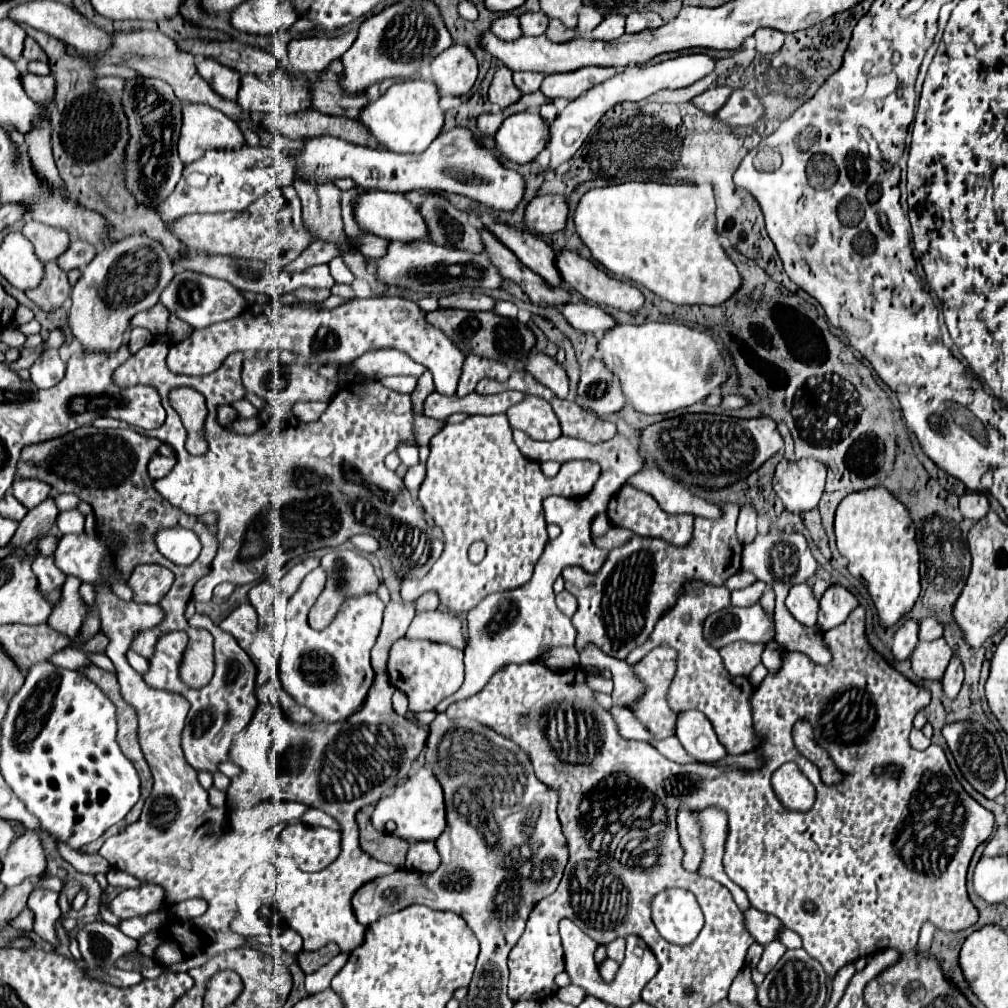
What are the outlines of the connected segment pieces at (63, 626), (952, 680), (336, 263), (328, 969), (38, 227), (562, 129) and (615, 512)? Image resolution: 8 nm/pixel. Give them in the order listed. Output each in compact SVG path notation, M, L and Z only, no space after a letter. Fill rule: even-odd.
M67 578L61 600L53 606L53 612L47 622L53 630L69 634L71 638L77 636L81 622L87 616L87 604L83 602L83 598L79 594L79 586L81 586L81 582L77 578Z
M953 654L949 666L947 666L945 674L943 674L941 684L943 684L943 690L945 690L945 694L949 698L955 698L959 694L961 684L963 684L963 664L961 664L961 660L959 660L957 654Z
M335 258L333 262L329 262L331 268L331 276L335 278L335 282L343 282L343 284L351 284L355 280L353 272L345 266L345 262L341 258Z
M339 954L329 964L325 964L321 970L309 974L305 978L305 990L307 990L307 994L317 994L317 992L327 990L331 986L333 976L347 964L347 958L349 958L347 954Z
M27 220L23 226L23 236L29 238L35 246L35 254L41 262L51 262L69 248L69 234L63 228L47 226L35 220Z
M685 54L685 56L677 56L677 58L661 62L661 64L627 66L621 74L615 74L613 78L601 82L601 86L593 86L593 90L587 90L577 100L571 100L563 108L563 112L555 118L555 122L551 124L551 138L549 138L549 144L547 144L547 148L551 150L549 172L557 170L565 160L569 160L579 150L579 146L585 142L591 128L615 104L625 102L625 100L643 100L643 98L647 98L647 96L651 96L651 94L655 94L659 90L665 90L665 88L673 90L673 88L691 86L693 82L697 82L703 76L707 76L709 72L713 72L713 68L715 68L713 58L709 58L705 54Z
M623 486L609 502L609 508L607 508L607 516L609 516L609 522L611 526L617 526L617 528L627 528L631 530L633 534L639 534L639 536L661 536L665 538L667 542L673 542L673 544L687 544L689 538L691 538L691 532L693 532L693 516L687 516L687 514L665 514L657 500L641 490L635 490L631 486Z

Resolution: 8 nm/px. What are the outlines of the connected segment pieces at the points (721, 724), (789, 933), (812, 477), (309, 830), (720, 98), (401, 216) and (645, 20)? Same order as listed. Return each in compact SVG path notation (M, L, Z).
M687 582L685 588L683 588L683 594L677 598L675 606L669 608L657 622L653 634L649 636L649 640L643 644L643 646L637 646L629 656L627 656L627 662L633 666L637 664L645 654L649 654L649 650L653 650L655 646L661 646L661 644L669 644L671 648L677 650L679 654L679 666L677 666L677 674L675 674L675 680L673 680L673 688L669 690L667 694L667 702L669 706L675 710L675 712L685 712L685 710L699 710L703 712L709 722L713 724L713 730L717 732L717 738L719 742L725 746L725 750L729 754L745 754L745 752L753 752L757 746L763 744L763 738L755 732L753 728L753 714L751 714L751 696L753 696L753 686L749 682L749 678L735 678L731 676L723 666L721 666L721 656L715 648L709 646L709 642L703 638L703 622L709 614L713 612L719 612L723 608L729 606L729 590L725 586L713 586L713 584L703 584L703 582Z
M783 928L783 930L781 930L781 934L779 934L779 942L785 944L789 950L793 950L793 948L801 948L801 938L799 938L793 930L789 930L789 928Z
M813 458L781 460L775 468L773 490L789 512L807 512L819 504L825 490L827 466Z
M287 824L283 838L291 844L297 866L305 872L319 872L341 852L341 834L329 828L313 828L305 824Z
M721 86L721 88L711 88L709 92L699 94L697 98L693 98L693 104L699 106L705 114L715 114L731 96L731 88L729 86Z
M363 192L355 198L355 220L361 228L367 232L387 238L391 242L413 242L413 240L429 240L427 224L419 212L419 206L409 202L403 194L391 194L391 192Z
M631 12L627 16L625 32L637 34L637 32L643 32L643 30L649 30L649 28L659 28L661 24L663 24L663 20L655 12Z

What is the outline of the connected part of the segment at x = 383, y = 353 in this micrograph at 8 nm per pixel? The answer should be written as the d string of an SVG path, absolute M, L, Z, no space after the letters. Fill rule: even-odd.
M381 348L371 350L369 354L353 360L353 368L359 374L371 376L371 378L385 378L385 376L415 376L419 378L425 368L417 362L413 362L405 352L393 350L393 348Z

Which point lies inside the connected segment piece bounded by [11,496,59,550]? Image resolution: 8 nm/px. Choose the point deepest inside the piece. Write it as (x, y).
(38, 522)

